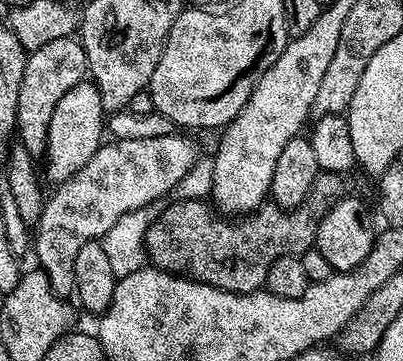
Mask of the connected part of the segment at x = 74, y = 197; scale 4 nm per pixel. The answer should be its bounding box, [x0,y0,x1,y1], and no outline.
[32,133,200,297]

